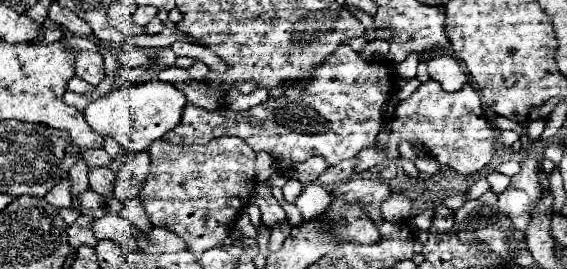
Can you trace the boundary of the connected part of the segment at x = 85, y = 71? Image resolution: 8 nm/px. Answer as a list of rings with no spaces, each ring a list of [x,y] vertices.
[[[78,52],[76,54],[76,76],[90,84],[98,84],[104,78],[104,60],[98,52]]]

